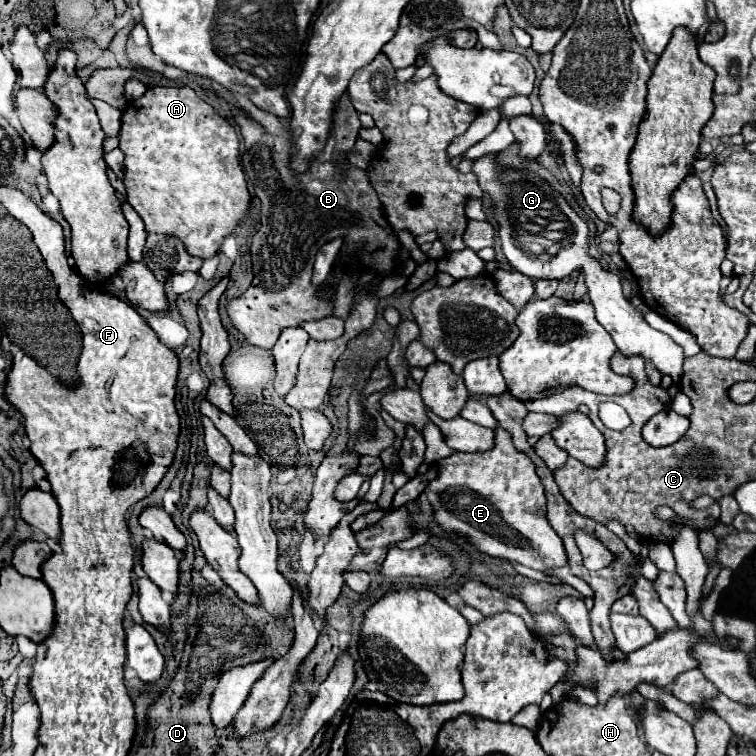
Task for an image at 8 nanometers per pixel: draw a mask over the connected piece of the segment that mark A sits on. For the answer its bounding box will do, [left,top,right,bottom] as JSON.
[119,85,251,259]

